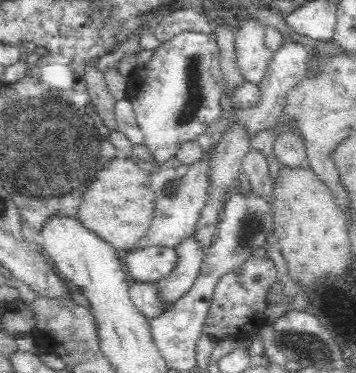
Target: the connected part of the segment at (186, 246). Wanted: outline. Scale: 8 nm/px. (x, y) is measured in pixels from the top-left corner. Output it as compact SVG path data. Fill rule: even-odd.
M192 237L175 249L179 256L178 266L166 278L155 282L160 313L171 309L193 287L203 265L202 249Z

